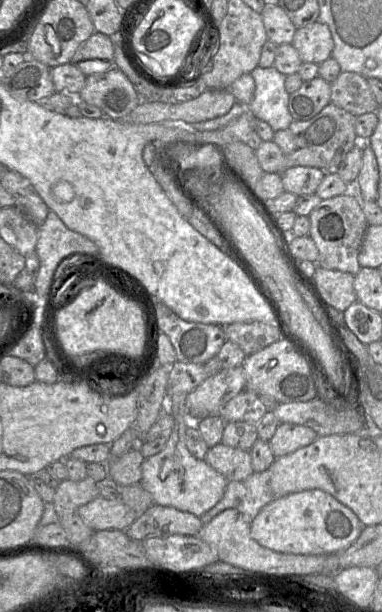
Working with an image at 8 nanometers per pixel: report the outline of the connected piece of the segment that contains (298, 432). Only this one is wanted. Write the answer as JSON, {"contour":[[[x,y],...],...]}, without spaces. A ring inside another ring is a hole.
{"contour":[[[280,423],[269,441],[274,456],[282,457],[305,447],[317,439],[317,433],[310,427],[292,423]]]}

